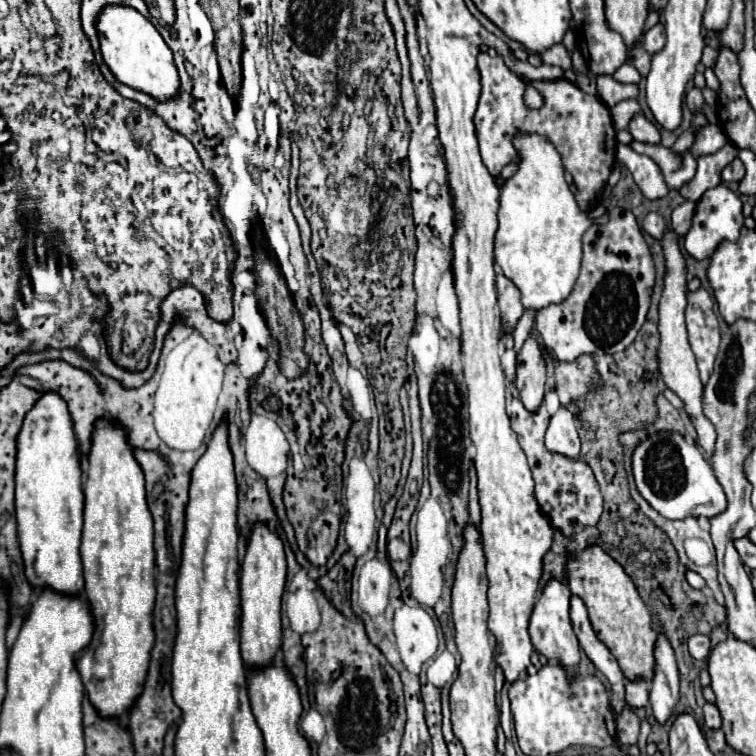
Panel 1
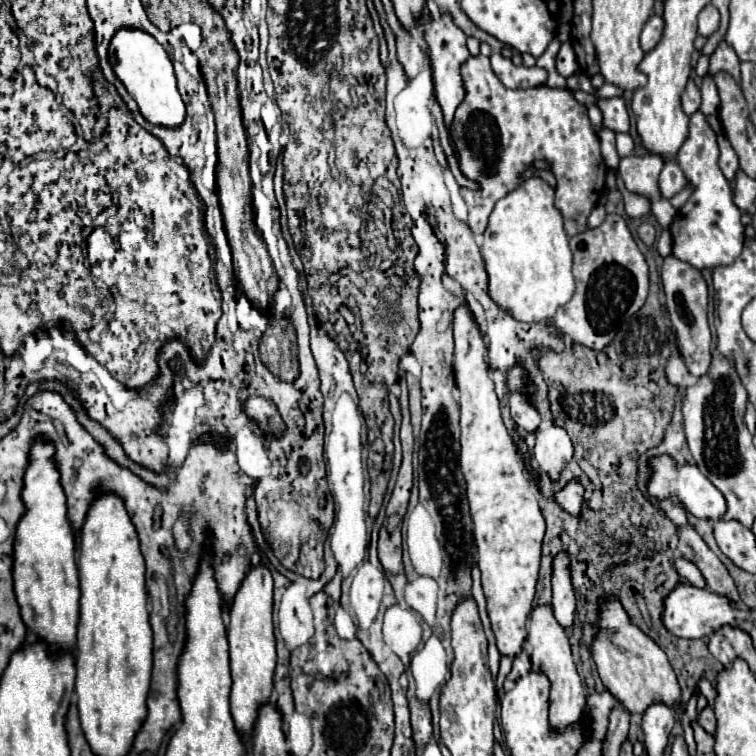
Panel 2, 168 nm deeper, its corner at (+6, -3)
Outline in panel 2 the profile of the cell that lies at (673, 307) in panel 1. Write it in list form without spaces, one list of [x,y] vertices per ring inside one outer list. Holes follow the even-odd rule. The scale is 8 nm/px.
[[[676,354],[676,356],[672,356],[670,360],[668,360],[668,364],[666,364],[666,376],[668,376],[668,380],[672,382],[672,384],[676,384],[676,386],[680,386],[680,382],[682,382],[682,378],[688,374],[688,370],[686,370],[686,364],[684,364],[684,360]]]

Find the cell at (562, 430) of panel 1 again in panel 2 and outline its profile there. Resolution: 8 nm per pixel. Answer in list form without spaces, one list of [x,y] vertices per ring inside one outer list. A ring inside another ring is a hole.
[[[550,426],[536,434],[536,446],[532,454],[538,468],[550,476],[552,482],[558,482],[560,472],[572,458],[572,442],[564,428]]]

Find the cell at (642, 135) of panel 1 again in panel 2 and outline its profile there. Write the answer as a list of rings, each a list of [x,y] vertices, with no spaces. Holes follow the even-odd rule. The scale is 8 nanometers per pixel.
[[[598,98],[596,106],[600,106],[604,114],[604,126],[616,126],[616,116],[628,116],[626,104],[622,98]]]

